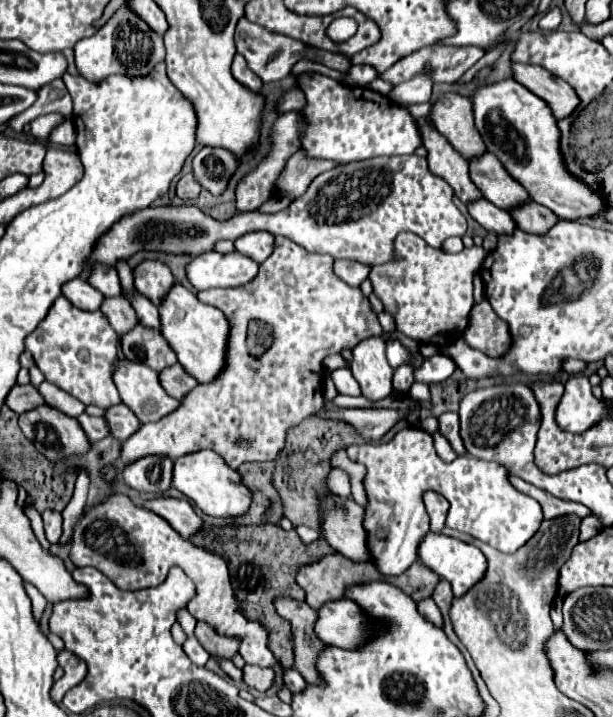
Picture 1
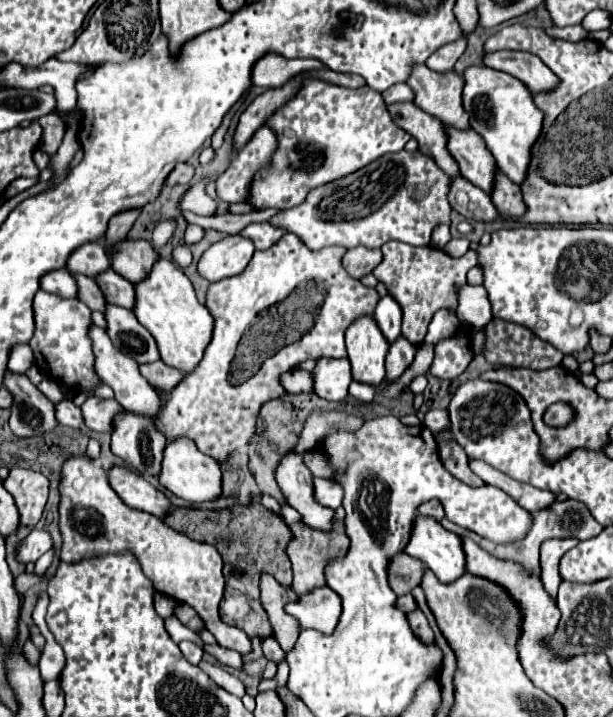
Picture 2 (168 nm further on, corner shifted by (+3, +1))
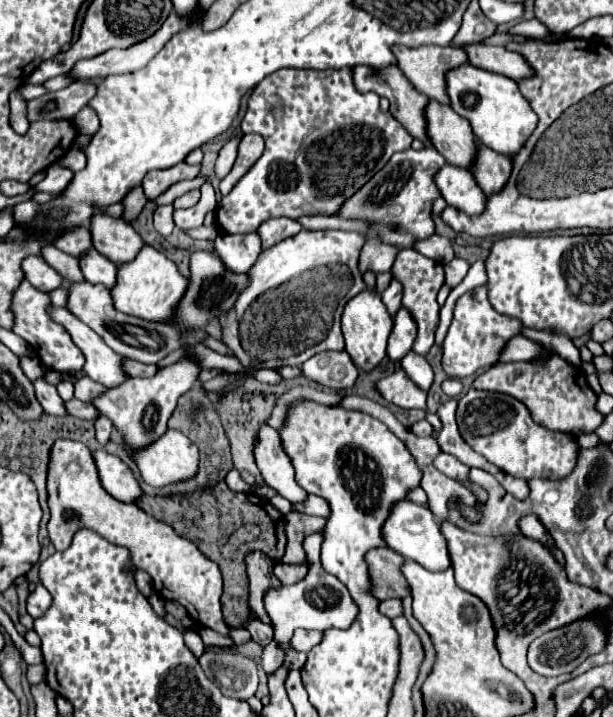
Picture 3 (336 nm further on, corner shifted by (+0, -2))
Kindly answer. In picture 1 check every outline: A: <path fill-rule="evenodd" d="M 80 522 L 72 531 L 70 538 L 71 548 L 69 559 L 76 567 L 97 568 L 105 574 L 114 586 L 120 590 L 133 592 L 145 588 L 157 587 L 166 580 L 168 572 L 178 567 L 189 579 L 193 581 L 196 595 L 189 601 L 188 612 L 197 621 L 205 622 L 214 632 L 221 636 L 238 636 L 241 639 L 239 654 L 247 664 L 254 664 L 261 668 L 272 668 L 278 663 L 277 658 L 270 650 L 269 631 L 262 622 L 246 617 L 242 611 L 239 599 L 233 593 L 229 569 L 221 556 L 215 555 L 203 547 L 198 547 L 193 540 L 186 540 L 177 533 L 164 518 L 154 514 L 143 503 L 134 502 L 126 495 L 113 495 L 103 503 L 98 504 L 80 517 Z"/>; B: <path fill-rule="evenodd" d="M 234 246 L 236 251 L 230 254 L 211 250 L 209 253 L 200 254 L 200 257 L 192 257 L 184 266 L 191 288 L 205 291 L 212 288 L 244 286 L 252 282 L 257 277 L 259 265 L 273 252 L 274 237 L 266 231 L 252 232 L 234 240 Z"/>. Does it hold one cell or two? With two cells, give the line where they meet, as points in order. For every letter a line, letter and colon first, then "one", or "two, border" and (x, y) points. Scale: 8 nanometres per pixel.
A: one
B: two, border (235, 251), (250, 257), (258, 265)

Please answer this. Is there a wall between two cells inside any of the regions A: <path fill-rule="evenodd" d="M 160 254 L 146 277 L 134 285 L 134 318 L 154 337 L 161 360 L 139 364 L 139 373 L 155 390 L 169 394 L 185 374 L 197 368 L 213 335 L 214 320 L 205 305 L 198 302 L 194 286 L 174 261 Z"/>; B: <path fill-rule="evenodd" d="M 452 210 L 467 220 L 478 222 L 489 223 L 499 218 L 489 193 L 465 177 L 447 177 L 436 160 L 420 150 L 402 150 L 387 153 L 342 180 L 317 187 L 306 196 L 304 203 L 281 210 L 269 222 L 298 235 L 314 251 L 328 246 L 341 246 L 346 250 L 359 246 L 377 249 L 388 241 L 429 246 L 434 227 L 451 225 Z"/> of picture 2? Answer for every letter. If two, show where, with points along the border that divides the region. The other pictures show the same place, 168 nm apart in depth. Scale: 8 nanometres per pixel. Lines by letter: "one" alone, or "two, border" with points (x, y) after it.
A: two, border (160, 360), (169, 366), (178, 368), (184, 374)
B: two, border (450, 177), (447, 200), (452, 209)

